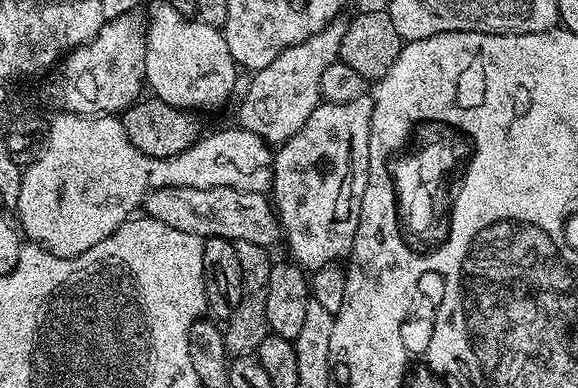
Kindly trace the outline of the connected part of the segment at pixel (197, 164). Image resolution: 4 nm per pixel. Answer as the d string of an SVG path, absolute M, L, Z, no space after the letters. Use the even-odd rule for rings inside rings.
M69 113L55 116L50 132L45 132L37 161L22 172L16 219L29 242L65 259L76 257L104 241L104 237L137 212L134 211L137 207L139 210L143 206L153 188L227 187L266 193L274 180L271 144L237 125L211 135L203 134L176 157L157 159L140 153L140 149L128 141L121 118Z

